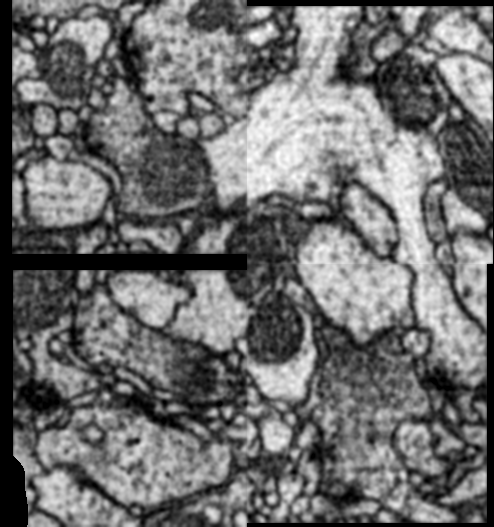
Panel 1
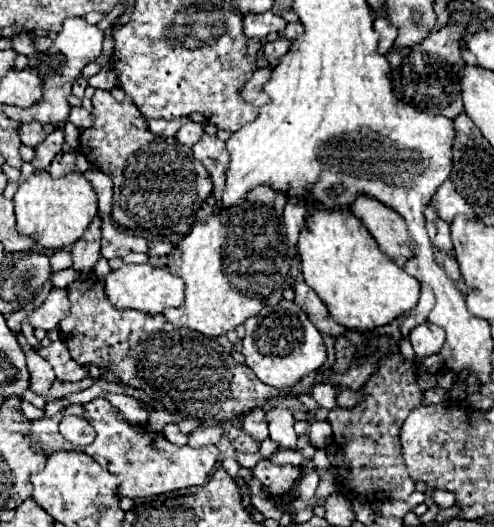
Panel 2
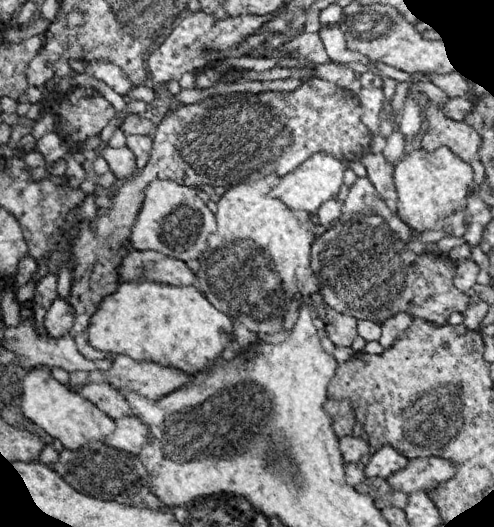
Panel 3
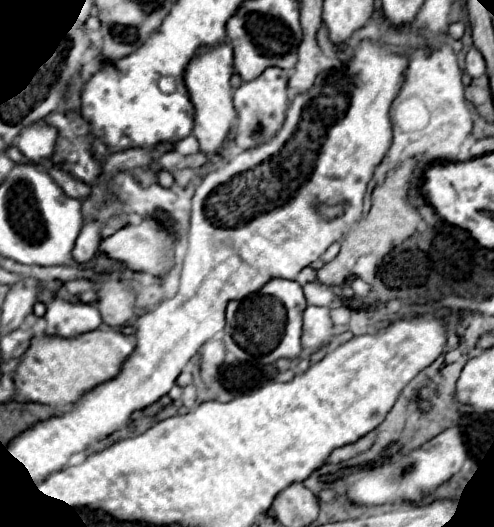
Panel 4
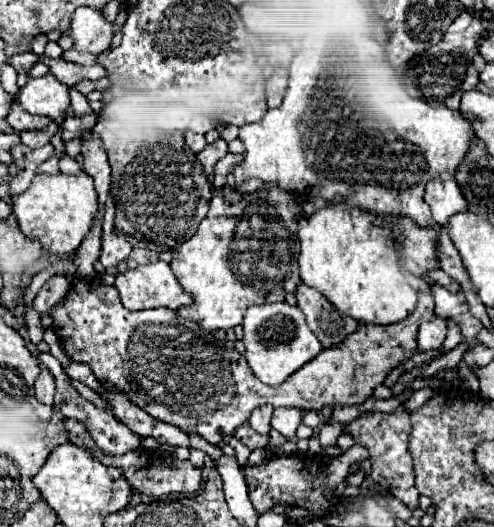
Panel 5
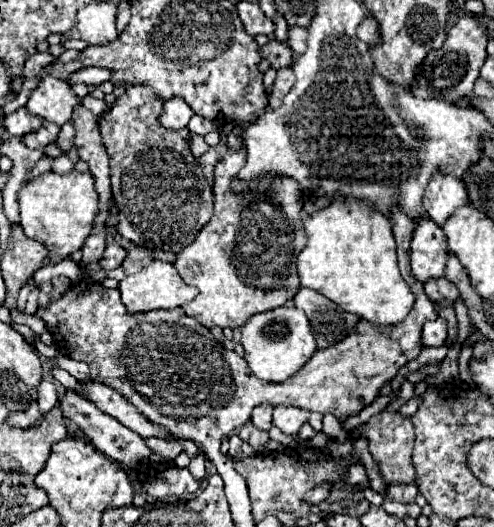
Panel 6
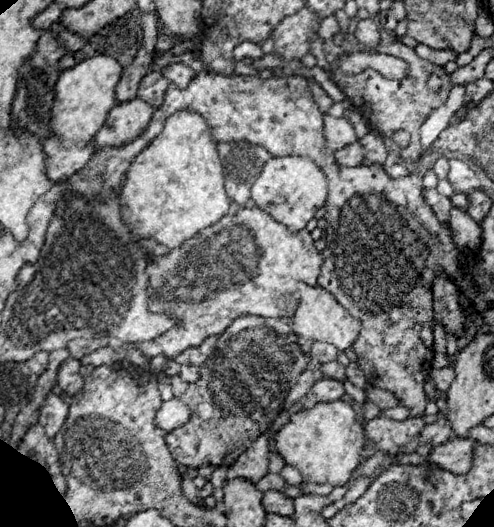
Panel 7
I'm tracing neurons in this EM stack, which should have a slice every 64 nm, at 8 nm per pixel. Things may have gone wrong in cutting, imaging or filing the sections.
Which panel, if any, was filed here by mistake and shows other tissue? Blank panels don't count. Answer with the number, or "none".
4

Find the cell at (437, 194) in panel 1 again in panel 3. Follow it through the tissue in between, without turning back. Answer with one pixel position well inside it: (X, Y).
(111, 403)

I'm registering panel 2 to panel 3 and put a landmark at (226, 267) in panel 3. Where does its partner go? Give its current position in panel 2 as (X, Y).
(266, 274)

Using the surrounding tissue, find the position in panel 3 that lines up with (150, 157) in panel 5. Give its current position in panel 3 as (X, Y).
(389, 288)

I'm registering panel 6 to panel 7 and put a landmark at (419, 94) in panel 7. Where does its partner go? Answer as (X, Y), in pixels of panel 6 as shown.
(270, 504)

